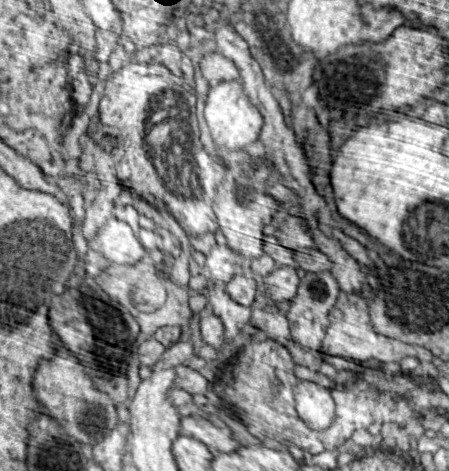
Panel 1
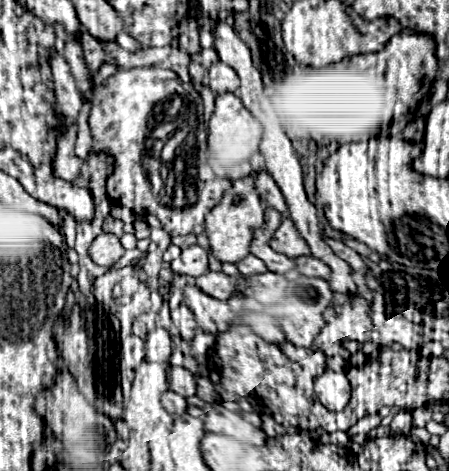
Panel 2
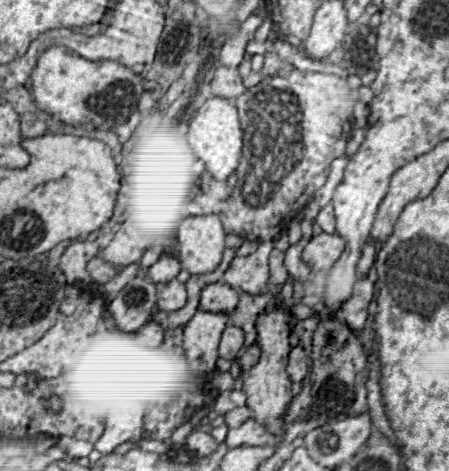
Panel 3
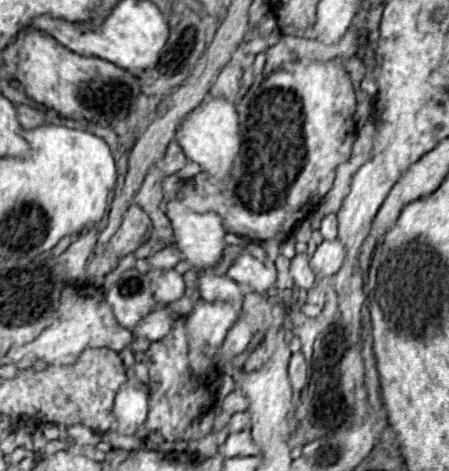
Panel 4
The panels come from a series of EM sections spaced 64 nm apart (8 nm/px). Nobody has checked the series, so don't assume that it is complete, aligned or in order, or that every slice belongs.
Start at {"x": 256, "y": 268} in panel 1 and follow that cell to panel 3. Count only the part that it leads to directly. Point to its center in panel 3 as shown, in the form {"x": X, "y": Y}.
{"x": 165, "y": 269}

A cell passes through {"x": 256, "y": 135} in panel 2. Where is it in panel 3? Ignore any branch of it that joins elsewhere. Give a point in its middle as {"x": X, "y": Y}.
{"x": 214, "y": 137}

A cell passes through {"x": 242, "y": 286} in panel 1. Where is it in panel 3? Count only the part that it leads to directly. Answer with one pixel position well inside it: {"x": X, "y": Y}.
{"x": 218, "y": 298}

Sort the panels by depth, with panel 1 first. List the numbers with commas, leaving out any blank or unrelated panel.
1, 2, 4, 3

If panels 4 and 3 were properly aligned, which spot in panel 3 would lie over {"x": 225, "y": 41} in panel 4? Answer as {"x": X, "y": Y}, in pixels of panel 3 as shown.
{"x": 220, "y": 37}

